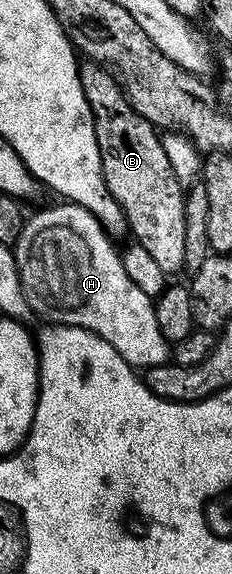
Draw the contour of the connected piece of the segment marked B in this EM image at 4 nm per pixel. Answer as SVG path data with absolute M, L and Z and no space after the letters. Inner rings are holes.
M83 61L78 67L80 84L84 88L84 96L90 105L90 111L94 117L94 131L96 132L96 144L100 148L100 160L102 161L102 175L106 191L116 200L116 204L122 209L122 217L125 225L130 225L134 233L133 241L143 246L152 260L160 264L160 268L166 275L174 276L184 266L184 230L185 230L185 197L184 183L172 172L172 163L164 152L162 134L126 99L122 86L117 77L111 71L101 67L96 62Z

